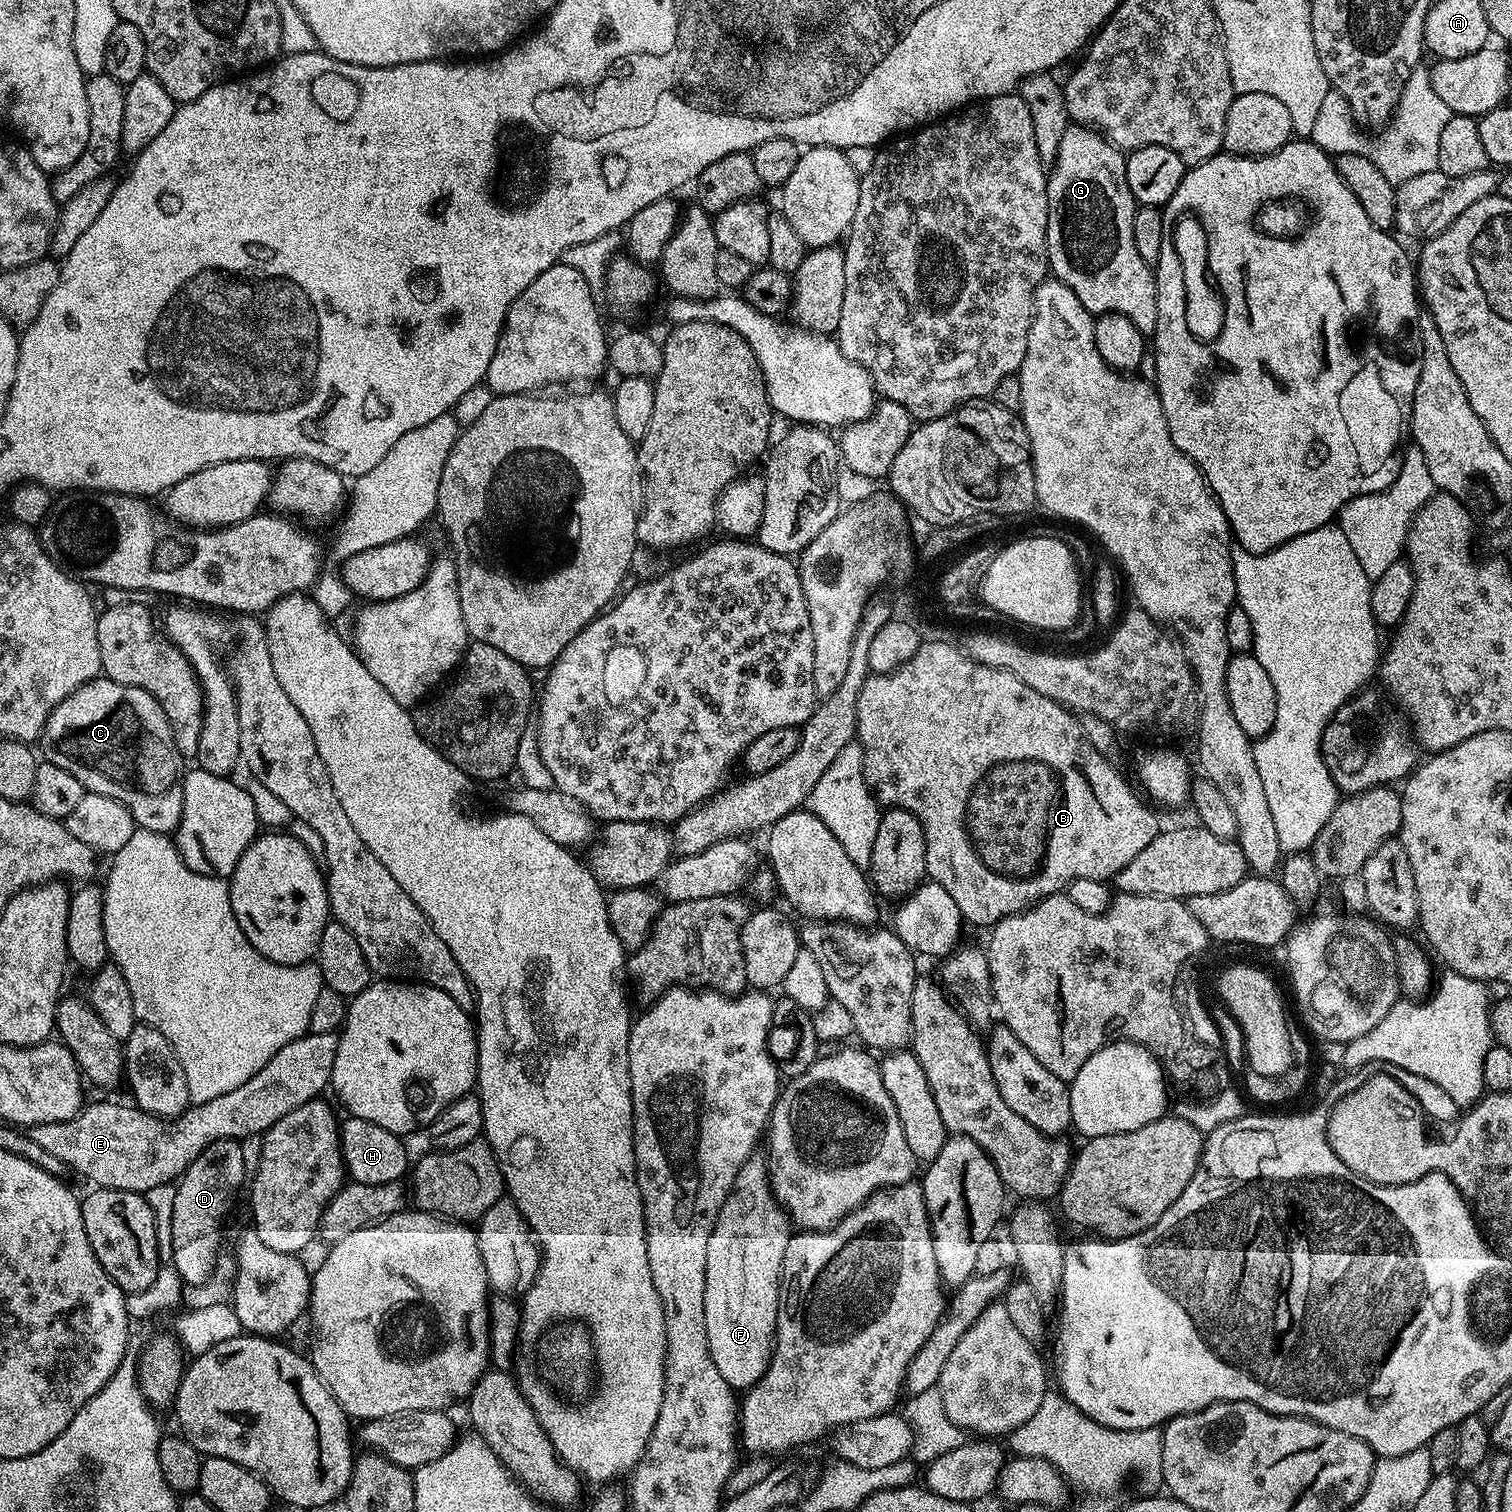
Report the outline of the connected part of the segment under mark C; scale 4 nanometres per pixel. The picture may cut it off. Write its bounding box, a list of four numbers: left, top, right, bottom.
[38,678,186,834]

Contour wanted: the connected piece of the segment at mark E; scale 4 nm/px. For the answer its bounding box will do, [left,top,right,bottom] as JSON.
[27,1032,337,1194]

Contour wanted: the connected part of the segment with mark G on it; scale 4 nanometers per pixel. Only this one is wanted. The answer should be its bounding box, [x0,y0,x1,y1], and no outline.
[1047,123,1158,338]

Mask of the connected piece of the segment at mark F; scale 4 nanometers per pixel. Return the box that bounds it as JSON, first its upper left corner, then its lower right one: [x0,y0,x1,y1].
[706,1158,789,1390]

